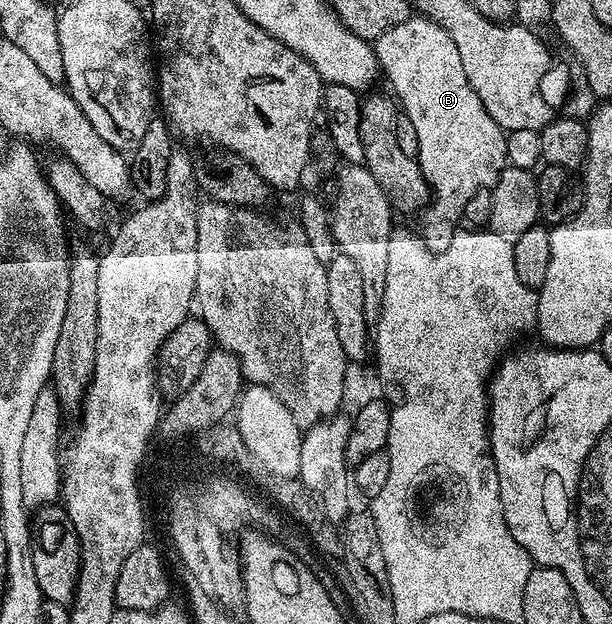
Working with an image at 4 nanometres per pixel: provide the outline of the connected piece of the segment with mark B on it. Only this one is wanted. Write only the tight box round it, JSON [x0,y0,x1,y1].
[375,17,507,253]

